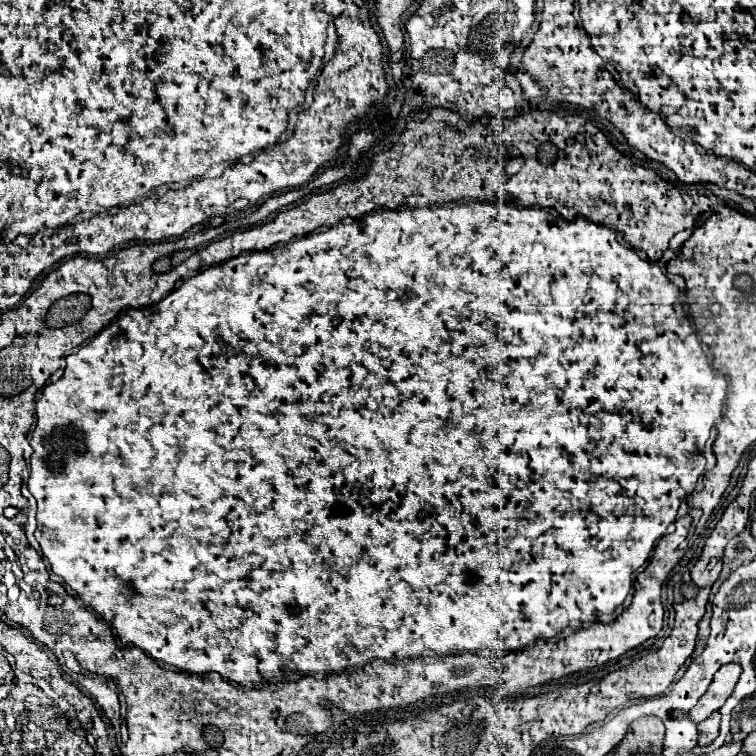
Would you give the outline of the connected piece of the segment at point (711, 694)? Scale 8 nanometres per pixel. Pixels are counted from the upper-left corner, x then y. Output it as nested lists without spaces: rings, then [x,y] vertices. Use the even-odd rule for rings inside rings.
[[[726,663],[726,665],[722,665],[716,671],[714,681],[708,687],[706,695],[692,709],[692,721],[700,723],[700,721],[708,719],[714,711],[718,711],[726,703],[726,699],[732,695],[734,685],[740,679],[740,673],[742,673],[742,667],[738,663]]]

